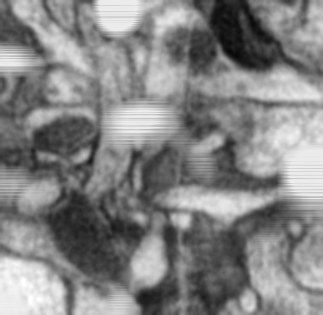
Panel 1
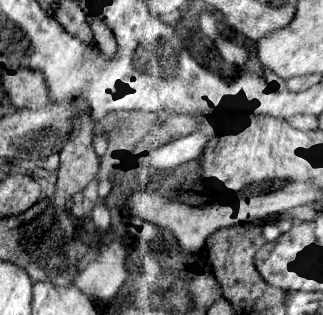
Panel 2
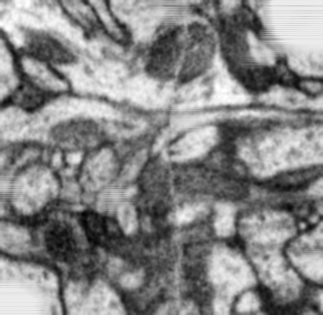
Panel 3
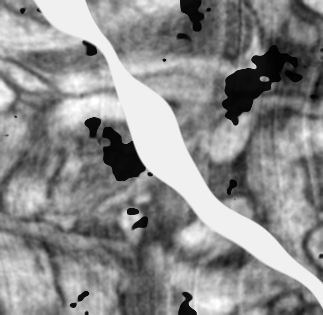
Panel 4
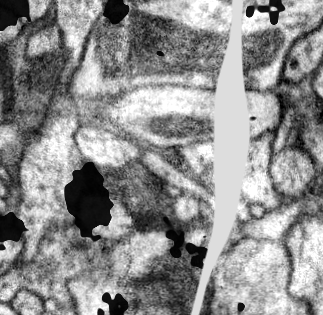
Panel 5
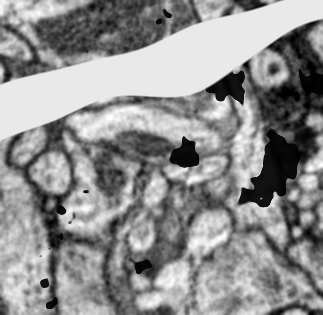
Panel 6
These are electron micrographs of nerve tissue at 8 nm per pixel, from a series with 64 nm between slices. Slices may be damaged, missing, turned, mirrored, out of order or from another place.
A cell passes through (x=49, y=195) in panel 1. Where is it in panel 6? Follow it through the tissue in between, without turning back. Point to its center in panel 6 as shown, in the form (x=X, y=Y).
(x=50, y=171)

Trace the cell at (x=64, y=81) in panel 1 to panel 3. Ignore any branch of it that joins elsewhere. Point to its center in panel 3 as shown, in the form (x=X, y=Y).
(x=36, y=71)

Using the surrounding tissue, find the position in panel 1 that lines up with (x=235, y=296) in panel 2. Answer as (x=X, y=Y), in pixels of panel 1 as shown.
(x=262, y=291)

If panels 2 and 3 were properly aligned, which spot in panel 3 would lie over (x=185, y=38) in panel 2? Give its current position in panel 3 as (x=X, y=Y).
(x=223, y=34)

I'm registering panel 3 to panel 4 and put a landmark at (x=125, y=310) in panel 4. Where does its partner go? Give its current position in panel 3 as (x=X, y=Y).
(x=126, y=306)

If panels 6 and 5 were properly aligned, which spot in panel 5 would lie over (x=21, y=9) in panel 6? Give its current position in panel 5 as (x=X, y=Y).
(x=293, y=17)

